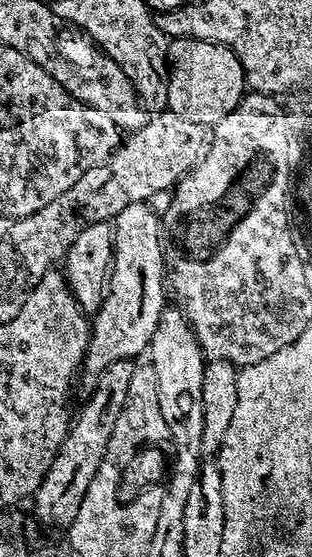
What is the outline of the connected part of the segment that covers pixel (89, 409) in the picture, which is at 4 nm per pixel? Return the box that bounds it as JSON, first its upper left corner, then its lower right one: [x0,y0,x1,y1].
[33,360,135,531]

